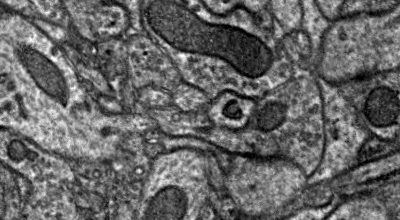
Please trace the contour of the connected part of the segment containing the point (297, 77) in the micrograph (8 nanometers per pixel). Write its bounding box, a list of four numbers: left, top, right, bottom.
[134,66,325,176]

